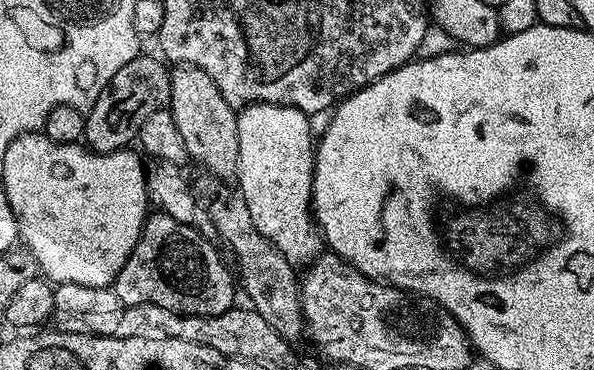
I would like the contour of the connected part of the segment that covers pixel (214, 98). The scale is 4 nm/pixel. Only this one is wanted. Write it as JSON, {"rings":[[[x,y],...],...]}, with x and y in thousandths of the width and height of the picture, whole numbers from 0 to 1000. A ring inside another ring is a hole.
{"rings":[[[300,176],[286,197],[286,270],[281,295],[301,343],[301,368],[308,368],[318,427],[332,435],[342,457],[354,459],[365,486],[391,484],[402,443],[401,300],[382,281],[382,270],[375,270],[375,249],[369,249],[362,216],[355,216],[355,205],[335,184]]]}

